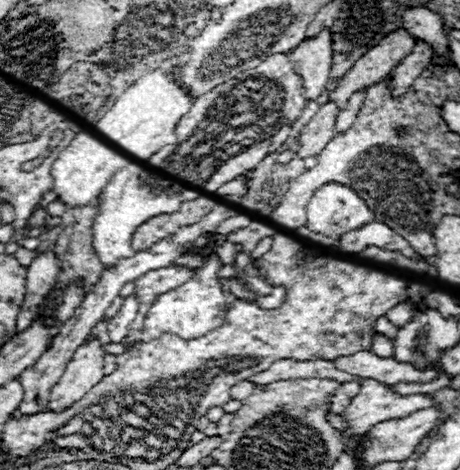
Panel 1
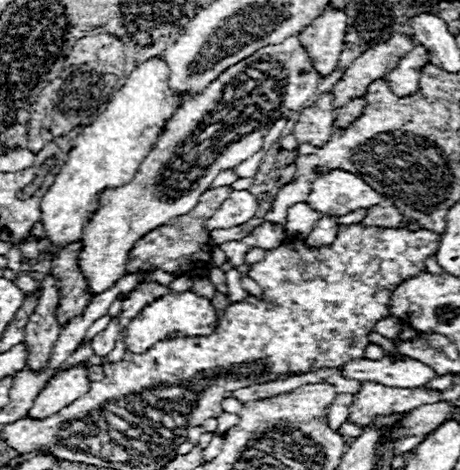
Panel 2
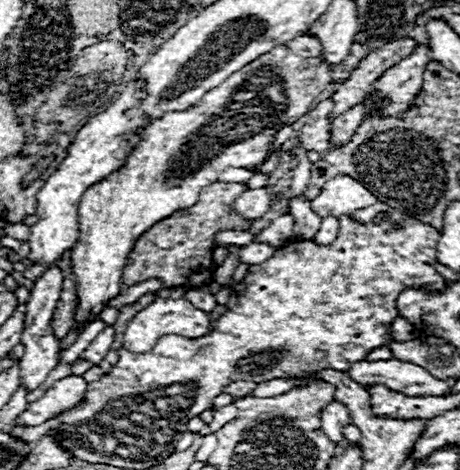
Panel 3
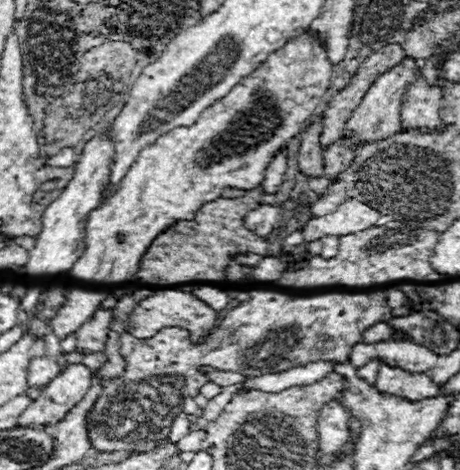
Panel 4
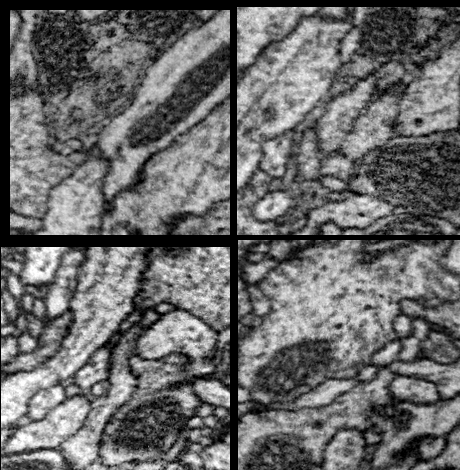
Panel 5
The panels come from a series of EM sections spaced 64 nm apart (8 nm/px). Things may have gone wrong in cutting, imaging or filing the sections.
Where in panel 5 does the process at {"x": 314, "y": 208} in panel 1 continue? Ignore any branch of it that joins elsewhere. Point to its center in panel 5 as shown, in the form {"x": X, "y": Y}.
{"x": 358, "y": 211}

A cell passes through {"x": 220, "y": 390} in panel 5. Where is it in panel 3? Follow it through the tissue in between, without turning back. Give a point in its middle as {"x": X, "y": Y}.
{"x": 239, "y": 389}

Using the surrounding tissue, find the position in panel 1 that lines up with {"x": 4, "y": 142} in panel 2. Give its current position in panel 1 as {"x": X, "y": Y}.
{"x": 11, "y": 122}

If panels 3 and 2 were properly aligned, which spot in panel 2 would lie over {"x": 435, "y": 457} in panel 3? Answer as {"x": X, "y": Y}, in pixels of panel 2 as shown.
{"x": 438, "y": 440}

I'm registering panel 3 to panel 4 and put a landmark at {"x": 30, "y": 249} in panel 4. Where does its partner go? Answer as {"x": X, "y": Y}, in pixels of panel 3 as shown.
{"x": 28, "y": 225}

